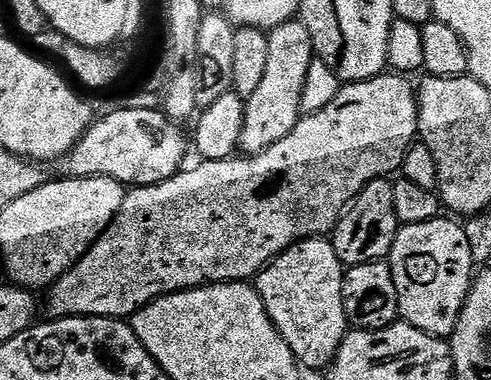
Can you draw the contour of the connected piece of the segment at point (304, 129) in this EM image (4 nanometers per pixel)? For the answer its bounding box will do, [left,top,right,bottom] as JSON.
[47,74,420,318]

